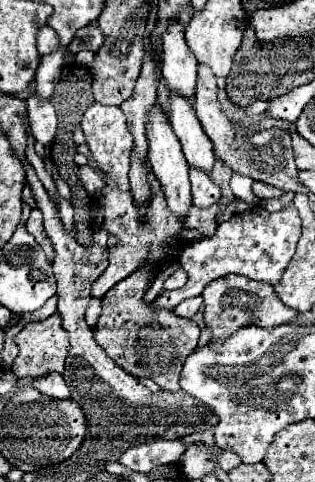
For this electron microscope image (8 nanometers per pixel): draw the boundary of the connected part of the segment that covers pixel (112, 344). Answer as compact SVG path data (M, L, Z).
M145 262L129 278L117 282L101 300L103 312L93 332L97 344L127 374L135 378L151 378L161 390L179 392L181 364L197 346L201 328L193 320L177 316L171 308L153 308L153 302L145 300L151 278L153 262Z

